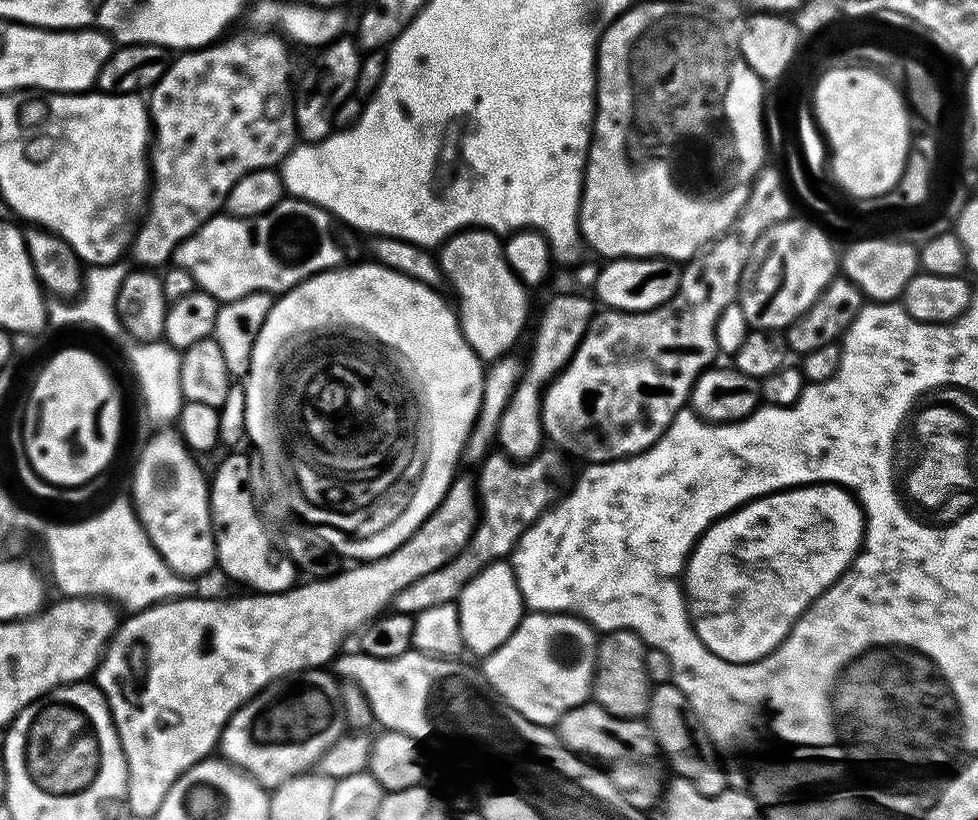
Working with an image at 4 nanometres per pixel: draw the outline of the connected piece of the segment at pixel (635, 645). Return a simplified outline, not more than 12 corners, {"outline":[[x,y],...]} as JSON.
{"outline":[[635,632],[601,635],[591,699],[617,720],[648,710],[653,685]]}

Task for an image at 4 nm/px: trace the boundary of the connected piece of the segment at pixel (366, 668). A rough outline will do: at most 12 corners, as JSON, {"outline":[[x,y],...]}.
{"outline":[[434,656],[335,657],[335,675],[364,692],[381,729],[433,753],[424,694]]}

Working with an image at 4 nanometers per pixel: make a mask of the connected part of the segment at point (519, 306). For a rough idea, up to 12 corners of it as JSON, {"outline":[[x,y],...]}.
{"outline":[[495,231],[447,237],[438,263],[466,342],[511,353],[528,296]]}

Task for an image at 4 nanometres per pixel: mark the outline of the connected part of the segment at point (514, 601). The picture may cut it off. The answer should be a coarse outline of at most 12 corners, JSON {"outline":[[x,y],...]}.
{"outline":[[493,566],[461,590],[463,647],[487,654],[522,619],[516,577]]}

